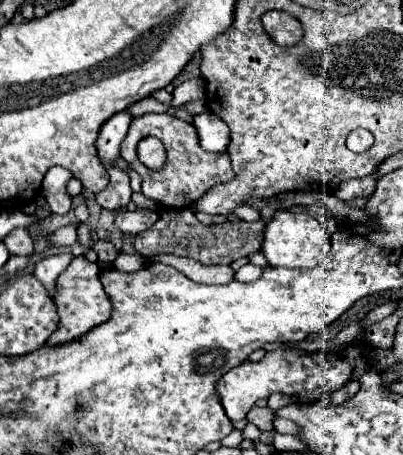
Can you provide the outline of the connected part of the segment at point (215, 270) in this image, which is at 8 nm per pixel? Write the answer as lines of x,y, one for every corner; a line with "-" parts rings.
155,255
151,261
169,263
171,267
179,269
185,277
199,281
199,283
229,283
233,279
233,269
229,265
203,265
189,257
179,255

